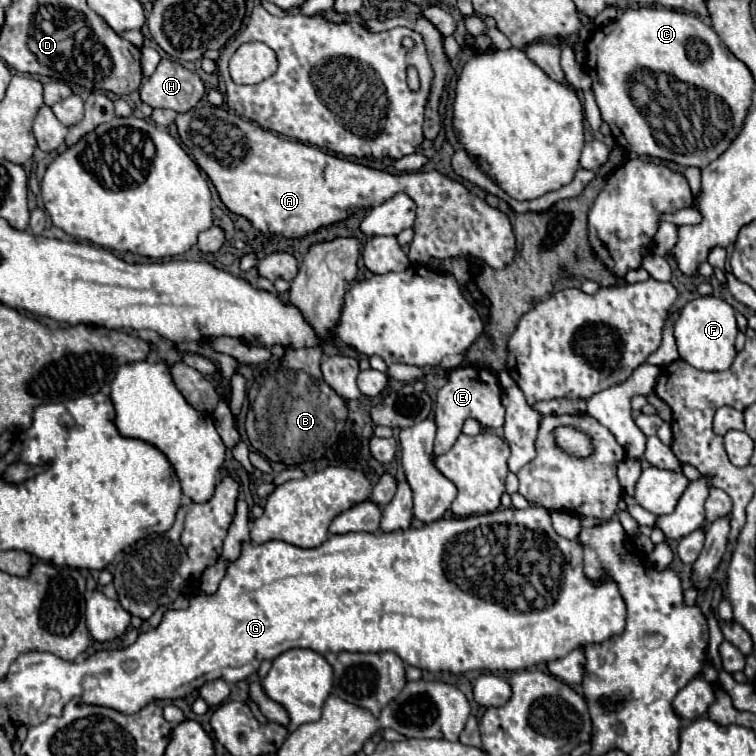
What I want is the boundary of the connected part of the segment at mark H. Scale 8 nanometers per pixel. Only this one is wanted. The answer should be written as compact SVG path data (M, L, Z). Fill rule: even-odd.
M161 59L155 73L147 77L139 89L141 101L153 109L173 109L177 113L191 111L205 95L201 77L173 59Z

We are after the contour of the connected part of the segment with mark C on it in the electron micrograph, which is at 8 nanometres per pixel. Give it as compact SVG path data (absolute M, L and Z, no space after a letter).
M641 7L641 9L627 9L621 17L617 17L615 21L599 27L593 31L591 39L587 41L587 61L585 61L585 71L591 75L593 79L593 93L601 111L601 119L611 127L611 133L615 137L615 141L627 149L633 151L637 155L649 155L655 159L663 159L663 161L671 161L683 167L707 167L713 159L717 159L729 145L731 141L741 133L743 129L743 121L749 113L751 107L751 95L755 89L755 79L751 75L751 71L747 69L747 65L743 61L739 61L719 39L719 35L713 31L711 25L707 25L705 21L701 21L697 15L691 13L679 13L673 9L653 9L653 7Z

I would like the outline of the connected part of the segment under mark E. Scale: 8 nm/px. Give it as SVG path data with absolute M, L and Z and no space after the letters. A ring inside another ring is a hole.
M457 367L449 371L447 383L437 393L437 405L435 405L435 425L437 425L437 437L435 437L435 455L447 453L455 439L461 435L461 427L465 419L475 419L483 427L503 427L505 409L501 405L501 387L497 375L477 369L477 367ZM479 375L489 375L489 383L481 381Z

